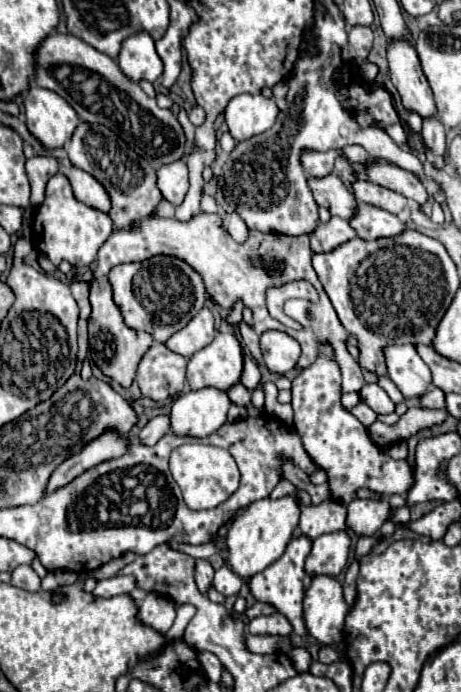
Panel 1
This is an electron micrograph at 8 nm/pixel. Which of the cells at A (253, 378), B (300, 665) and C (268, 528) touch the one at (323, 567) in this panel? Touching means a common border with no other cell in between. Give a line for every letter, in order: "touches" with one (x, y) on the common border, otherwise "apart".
A: apart
B: apart
C: apart

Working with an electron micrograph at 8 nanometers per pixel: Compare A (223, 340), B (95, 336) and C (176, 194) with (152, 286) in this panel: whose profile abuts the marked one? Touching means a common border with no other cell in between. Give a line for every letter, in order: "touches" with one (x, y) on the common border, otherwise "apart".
A: apart
B: touches (122, 312)
C: apart

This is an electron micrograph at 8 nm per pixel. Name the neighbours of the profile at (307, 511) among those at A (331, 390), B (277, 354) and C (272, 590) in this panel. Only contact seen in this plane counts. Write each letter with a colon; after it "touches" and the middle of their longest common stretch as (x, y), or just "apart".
A: touches (338, 501)
B: apart
C: touches (307, 537)

